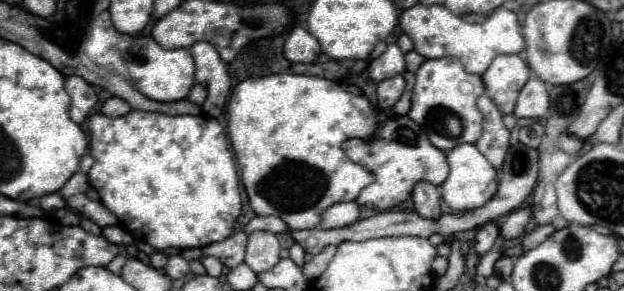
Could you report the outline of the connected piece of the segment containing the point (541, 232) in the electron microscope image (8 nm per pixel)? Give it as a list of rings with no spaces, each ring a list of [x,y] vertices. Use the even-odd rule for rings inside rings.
[[[546,224],[546,226],[538,226],[534,232],[526,234],[526,236],[520,240],[524,252],[536,248],[536,246],[538,246],[542,240],[546,240],[546,236],[550,236],[550,232],[554,232],[554,230],[556,230],[556,228],[554,228],[552,224]]]

